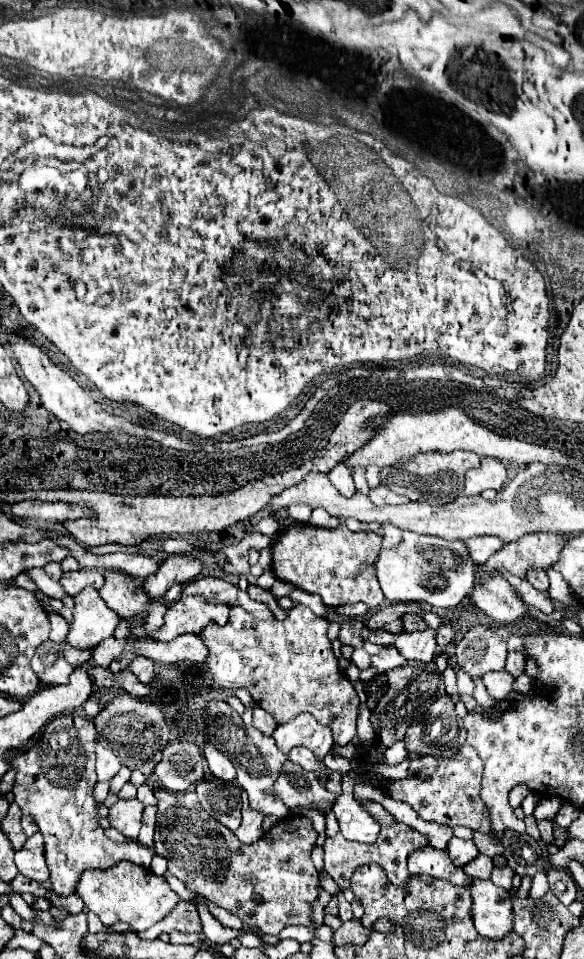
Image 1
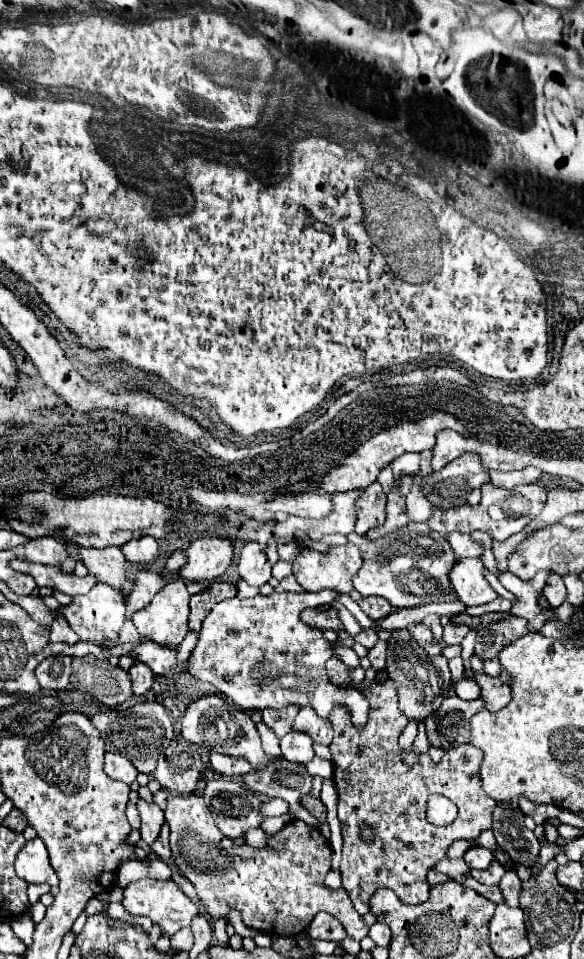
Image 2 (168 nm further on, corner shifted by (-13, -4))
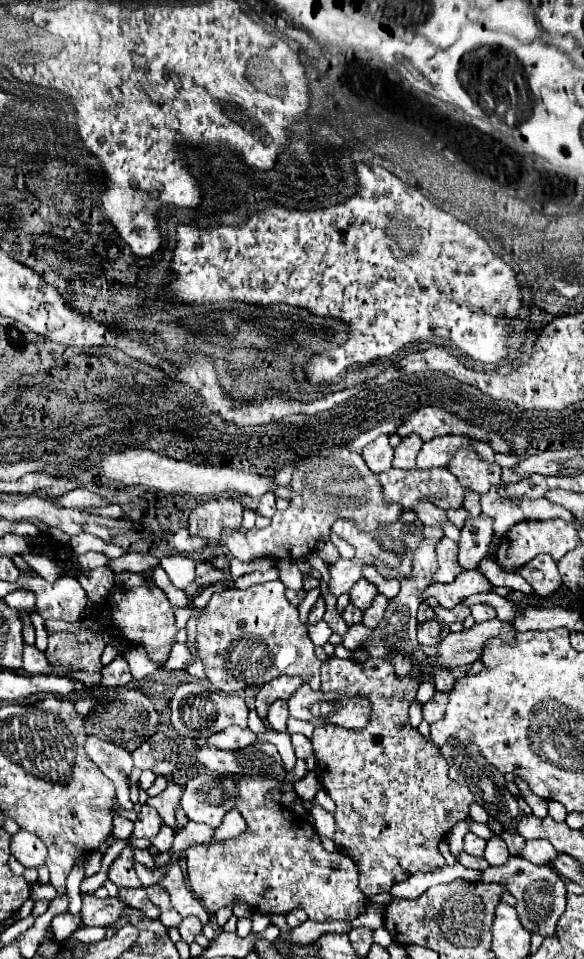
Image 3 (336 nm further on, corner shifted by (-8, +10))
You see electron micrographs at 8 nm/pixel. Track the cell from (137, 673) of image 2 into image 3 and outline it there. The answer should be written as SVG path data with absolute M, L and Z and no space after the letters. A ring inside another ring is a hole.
M116 656L108 666L100 668L102 672L102 678L100 678L100 686L104 688L116 688L116 686L126 686L132 676L130 676L130 670L128 670L128 664L124 662L122 656Z

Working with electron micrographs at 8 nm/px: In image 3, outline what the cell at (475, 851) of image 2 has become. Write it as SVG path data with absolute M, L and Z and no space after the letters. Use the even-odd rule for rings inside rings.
M466 834L464 836L464 850L472 856L482 856L484 854L484 848L486 848L486 842L482 838L478 838L476 834Z

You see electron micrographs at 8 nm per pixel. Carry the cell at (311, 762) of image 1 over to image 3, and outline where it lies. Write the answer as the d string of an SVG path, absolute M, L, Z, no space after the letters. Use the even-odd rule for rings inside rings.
M276 700L272 706L268 706L268 716L266 716L268 724L276 730L276 732L284 732L286 730L286 722L288 722L288 710L286 710L286 700Z

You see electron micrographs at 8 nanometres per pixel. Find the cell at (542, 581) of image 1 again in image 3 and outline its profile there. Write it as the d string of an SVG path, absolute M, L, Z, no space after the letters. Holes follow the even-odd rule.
M548 554L536 556L528 564L524 564L524 568L520 568L518 572L532 586L532 590L536 594L540 594L540 596L552 594L562 584L558 568L556 568L556 562Z

